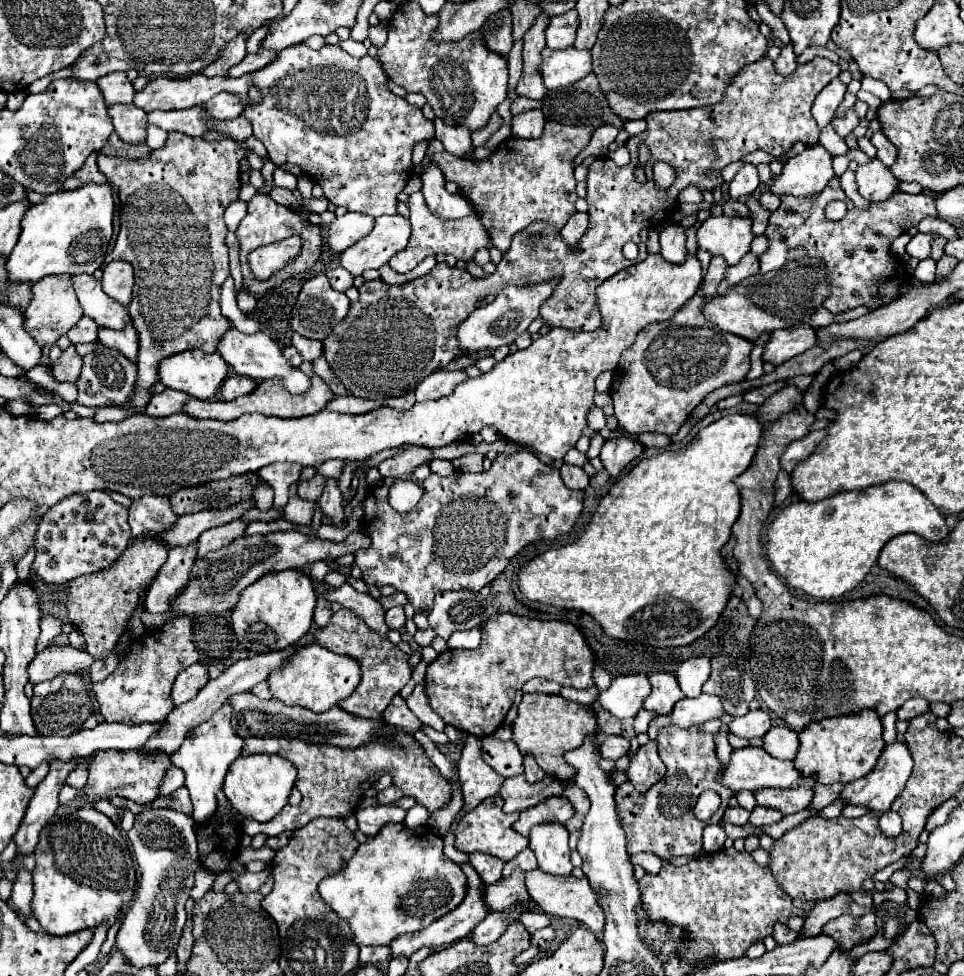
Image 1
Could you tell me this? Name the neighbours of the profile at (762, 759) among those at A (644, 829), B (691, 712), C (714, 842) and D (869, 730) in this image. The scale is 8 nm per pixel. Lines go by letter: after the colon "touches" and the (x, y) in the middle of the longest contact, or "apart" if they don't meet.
A: touches (722, 783)
B: apart
C: apart
D: touches (797, 768)

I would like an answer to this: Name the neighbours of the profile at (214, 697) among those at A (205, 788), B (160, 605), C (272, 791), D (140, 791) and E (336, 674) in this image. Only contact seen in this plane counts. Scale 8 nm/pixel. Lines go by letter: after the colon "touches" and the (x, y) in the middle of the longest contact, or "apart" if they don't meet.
A: touches (209, 718)
B: apart
C: apart
D: touches (155, 752)
E: touches (281, 666)

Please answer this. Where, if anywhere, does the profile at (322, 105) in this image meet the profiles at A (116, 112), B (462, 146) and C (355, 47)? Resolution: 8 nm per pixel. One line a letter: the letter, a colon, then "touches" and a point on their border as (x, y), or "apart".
A: touches (139, 107)
B: touches (434, 129)
C: touches (350, 53)

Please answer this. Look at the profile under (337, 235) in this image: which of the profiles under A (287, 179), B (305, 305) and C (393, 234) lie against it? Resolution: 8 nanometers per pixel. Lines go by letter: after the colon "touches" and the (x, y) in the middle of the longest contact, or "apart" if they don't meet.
A: apart
B: apart
C: touches (360, 239)

